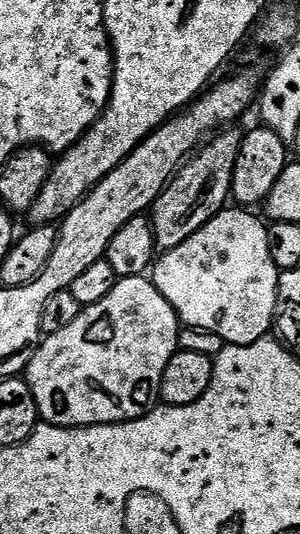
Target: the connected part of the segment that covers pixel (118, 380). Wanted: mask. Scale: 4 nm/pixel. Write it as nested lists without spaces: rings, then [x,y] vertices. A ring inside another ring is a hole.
[[[142,276],[140,278],[122,278],[118,280],[115,288],[111,288],[111,292],[107,292],[107,296],[103,296],[103,300],[99,300],[99,304],[91,304],[84,307],[81,315],[75,320],[75,324],[67,324],[67,328],[63,328],[63,332],[55,332],[48,335],[38,346],[37,351],[33,353],[33,358],[29,361],[27,367],[27,381],[29,383],[29,391],[32,392],[33,399],[37,405],[40,421],[50,426],[102,426],[112,422],[130,422],[136,418],[142,418],[144,414],[153,409],[158,401],[163,372],[167,368],[171,356],[176,354],[179,349],[177,344],[178,333],[179,319],[177,314],[171,308],[171,304],[167,304],[165,297],[153,287],[153,283],[148,277]]]

